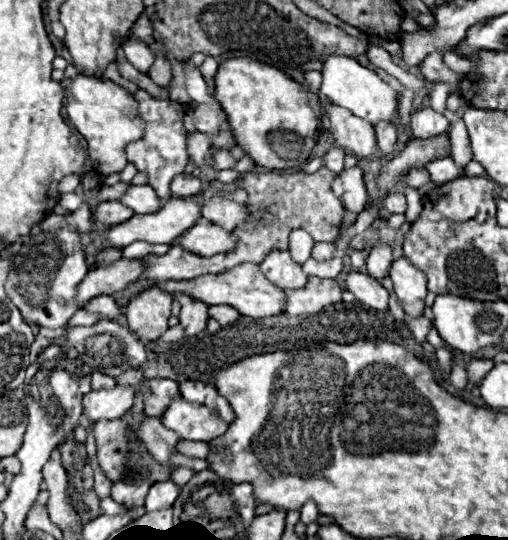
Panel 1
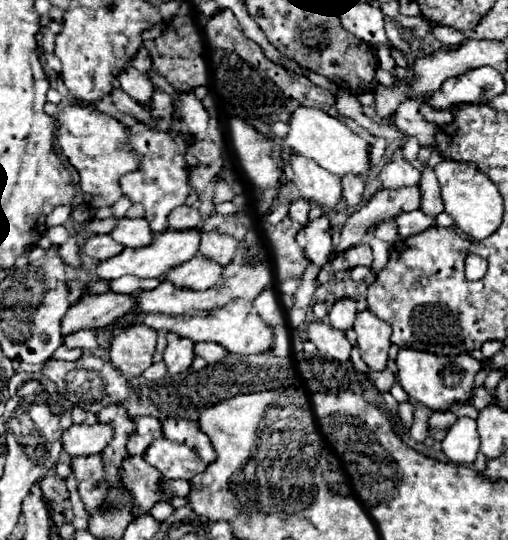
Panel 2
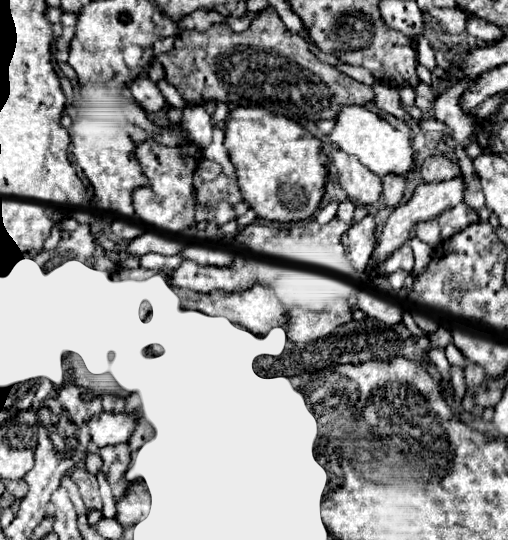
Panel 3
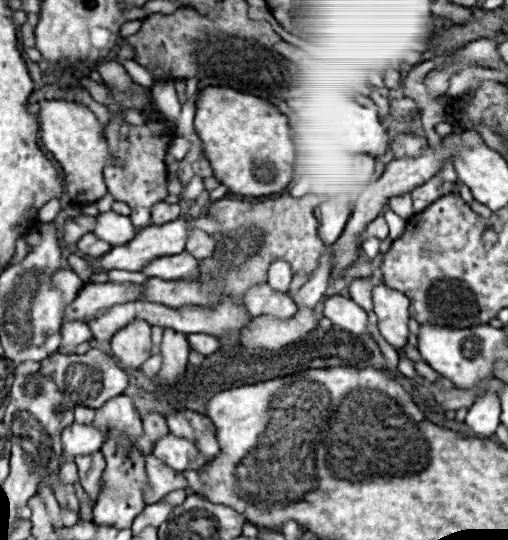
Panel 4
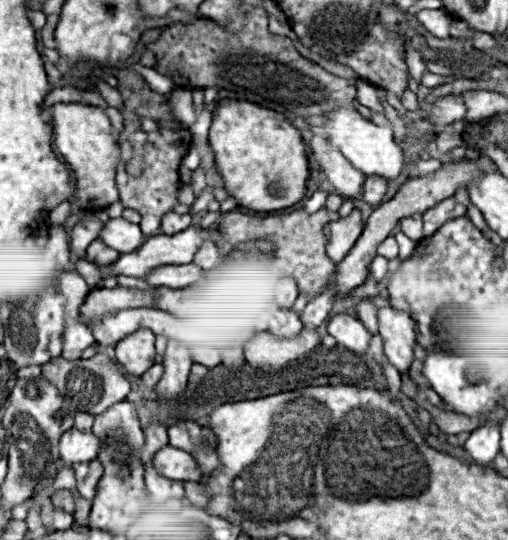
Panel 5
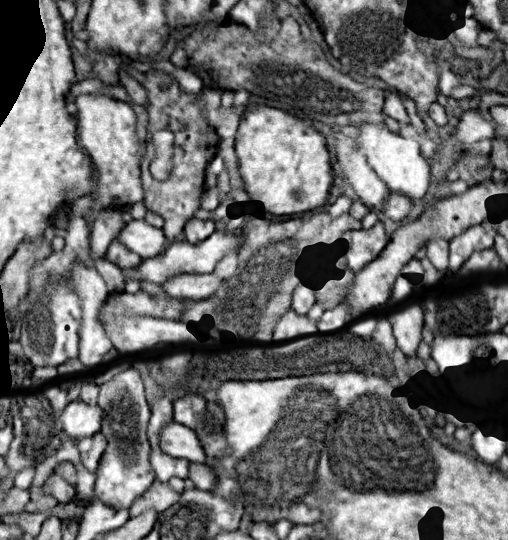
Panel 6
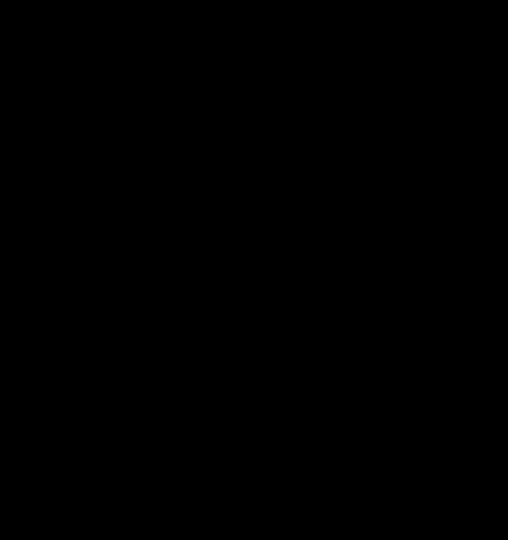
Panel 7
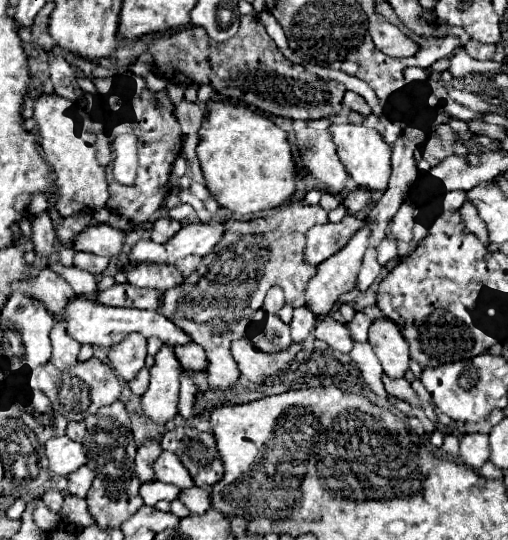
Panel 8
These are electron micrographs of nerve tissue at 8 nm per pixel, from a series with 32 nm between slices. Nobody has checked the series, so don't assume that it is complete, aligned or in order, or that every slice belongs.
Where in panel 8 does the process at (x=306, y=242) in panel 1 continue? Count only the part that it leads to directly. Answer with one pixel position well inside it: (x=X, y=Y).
(x=275, y=299)

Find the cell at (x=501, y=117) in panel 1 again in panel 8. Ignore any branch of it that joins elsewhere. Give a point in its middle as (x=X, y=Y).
(x=505, y=220)

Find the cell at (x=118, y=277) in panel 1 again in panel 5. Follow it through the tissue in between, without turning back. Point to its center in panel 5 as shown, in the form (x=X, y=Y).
(x=102, y=300)

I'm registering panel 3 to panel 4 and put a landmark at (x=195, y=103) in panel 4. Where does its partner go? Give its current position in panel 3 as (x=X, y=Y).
(x=226, y=125)

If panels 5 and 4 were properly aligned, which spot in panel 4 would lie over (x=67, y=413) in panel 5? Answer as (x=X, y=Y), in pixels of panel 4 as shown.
(x=67, y=409)

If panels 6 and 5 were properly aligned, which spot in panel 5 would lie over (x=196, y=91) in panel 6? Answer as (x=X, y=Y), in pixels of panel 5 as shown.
(x=167, y=90)

